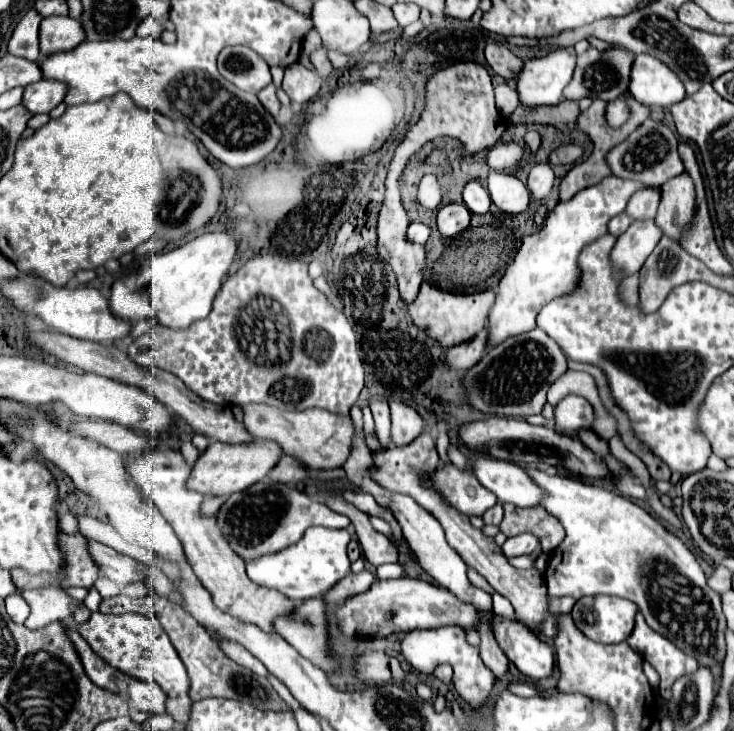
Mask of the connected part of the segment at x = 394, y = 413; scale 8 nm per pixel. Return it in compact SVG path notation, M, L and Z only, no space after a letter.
M391 401L391 441L395 447L403 447L423 433L423 419L415 409L401 401Z

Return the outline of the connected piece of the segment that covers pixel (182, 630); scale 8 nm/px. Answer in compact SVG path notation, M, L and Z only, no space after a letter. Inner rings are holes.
M163 597L155 599L155 617L161 621L163 629L167 631L173 647L177 649L183 665L187 667L187 675L191 681L189 697L193 701L205 699L205 697L225 697L225 699L237 699L245 703L253 703L257 709L271 709L271 711L291 711L291 707L277 695L277 691L271 687L271 683L265 677L251 675L249 669L243 669L235 661L231 661L217 643L205 633L205 629L187 615L179 605L169 603Z

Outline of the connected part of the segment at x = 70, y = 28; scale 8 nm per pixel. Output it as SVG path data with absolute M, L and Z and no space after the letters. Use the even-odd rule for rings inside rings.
M51 15L41 21L41 55L69 51L83 39L85 31L77 19Z

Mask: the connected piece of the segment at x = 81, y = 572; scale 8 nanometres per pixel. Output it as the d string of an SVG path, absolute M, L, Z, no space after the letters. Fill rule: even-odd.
M61 533L61 547L65 547L65 553L69 559L63 571L63 585L67 587L91 585L91 581L99 577L99 565L89 555L87 537L81 533L77 535Z

